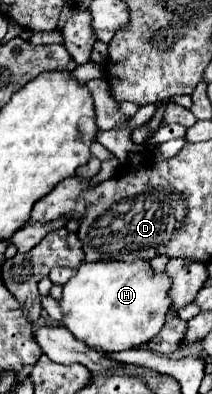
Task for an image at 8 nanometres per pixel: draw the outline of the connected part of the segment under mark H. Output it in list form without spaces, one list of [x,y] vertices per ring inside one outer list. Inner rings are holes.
[[[144,260],[128,262],[82,262],[76,276],[62,286],[58,306],[62,310],[60,324],[86,346],[98,352],[116,352],[140,348],[154,338],[164,316],[170,310],[170,280],[166,274],[154,274]]]

